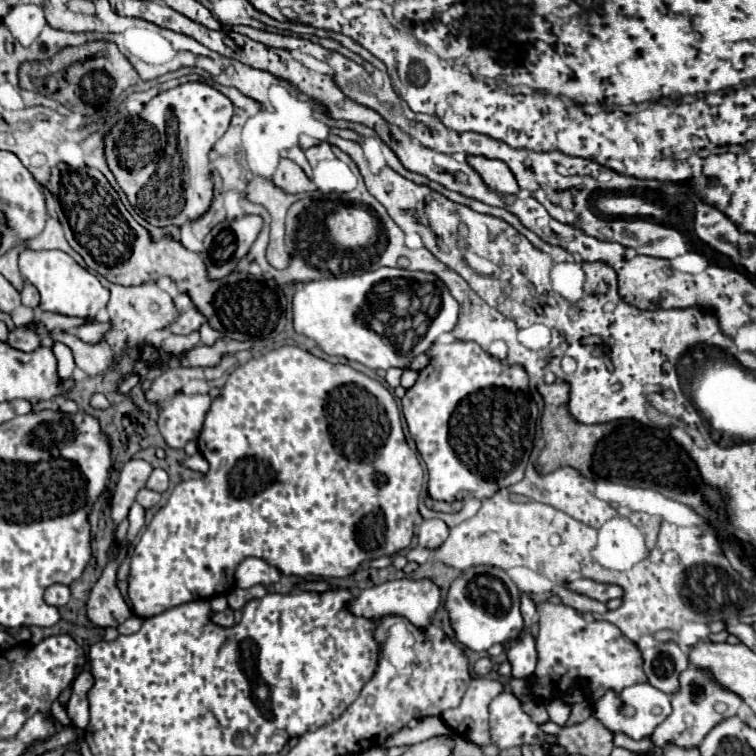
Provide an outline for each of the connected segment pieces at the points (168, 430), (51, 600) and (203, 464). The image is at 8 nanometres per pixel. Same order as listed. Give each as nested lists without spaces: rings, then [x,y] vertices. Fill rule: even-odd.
[[[179,393],[175,401],[159,413],[159,433],[173,449],[183,449],[189,441],[199,437],[205,413],[209,411],[209,395],[185,395]]]
[[[55,583],[45,589],[45,603],[53,605],[53,607],[63,607],[67,601],[69,601],[69,587],[67,585]]]
[[[201,453],[189,457],[189,459],[185,461],[185,465],[189,465],[189,467],[195,469],[195,471],[201,471],[201,473],[207,473],[207,469],[209,469],[209,463],[205,461],[205,457],[203,457]]]

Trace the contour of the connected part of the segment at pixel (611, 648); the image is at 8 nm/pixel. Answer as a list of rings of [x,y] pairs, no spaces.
[[[541,603],[537,605],[537,611],[539,661],[531,677],[531,695],[535,699],[547,703],[555,697],[569,693],[571,689],[583,689],[587,701],[595,705],[593,699],[597,701],[607,691],[621,693],[625,687],[647,683],[643,671],[643,655],[639,647],[631,639],[627,639],[615,625],[609,625],[607,621],[589,619],[565,605]]]

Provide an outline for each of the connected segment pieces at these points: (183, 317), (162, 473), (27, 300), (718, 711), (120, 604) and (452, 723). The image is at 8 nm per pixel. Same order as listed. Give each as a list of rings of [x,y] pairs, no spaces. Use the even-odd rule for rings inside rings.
[[[189,309],[185,313],[181,313],[177,317],[175,323],[171,323],[167,329],[171,333],[181,333],[181,335],[189,335],[191,331],[197,331],[201,327],[201,323],[205,323],[205,317],[197,311],[197,309]]]
[[[153,469],[153,473],[149,475],[149,479],[145,483],[145,489],[165,493],[167,487],[169,487],[169,475],[167,475],[167,471],[165,469]]]
[[[25,283],[23,291],[21,291],[21,299],[23,299],[23,305],[25,307],[35,309],[39,305],[39,293],[37,293],[37,289],[31,283]]]
[[[693,665],[681,673],[679,683],[681,683],[679,693],[671,695],[673,713],[661,725],[657,725],[657,729],[651,735],[653,743],[657,747],[661,747],[661,749],[667,747],[667,745],[677,745],[681,749],[699,747],[701,741],[705,739],[705,735],[715,725],[719,725],[721,721],[725,721],[729,717],[735,717],[737,709],[741,705],[741,697],[721,689],[705,671],[701,671],[701,669],[693,667]]]
[[[119,553],[117,557],[113,557],[109,561],[101,579],[91,589],[91,595],[87,601],[87,615],[99,627],[119,627],[125,619],[135,615],[125,605],[125,601],[117,589],[117,583],[115,583],[115,573],[122,562],[121,557],[123,557],[123,553]]]
[[[477,677],[469,683],[467,693],[459,707],[447,709],[441,713],[443,721],[459,735],[475,745],[487,745],[489,739],[489,723],[487,723],[487,705],[503,691],[503,685],[495,679]]]

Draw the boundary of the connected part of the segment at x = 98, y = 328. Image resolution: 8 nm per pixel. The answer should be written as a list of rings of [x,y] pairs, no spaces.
[[[99,321],[87,323],[87,325],[79,327],[77,337],[81,337],[85,343],[97,343],[107,329],[109,329],[109,323],[99,323]]]

